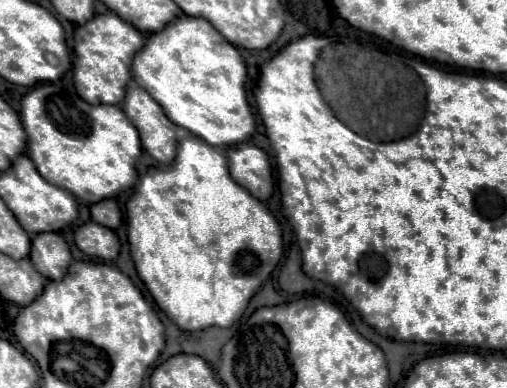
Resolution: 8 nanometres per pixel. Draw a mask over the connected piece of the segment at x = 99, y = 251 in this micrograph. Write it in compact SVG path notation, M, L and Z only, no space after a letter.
M87 222L75 230L75 244L83 254L101 260L115 260L121 248L115 232L95 222Z

